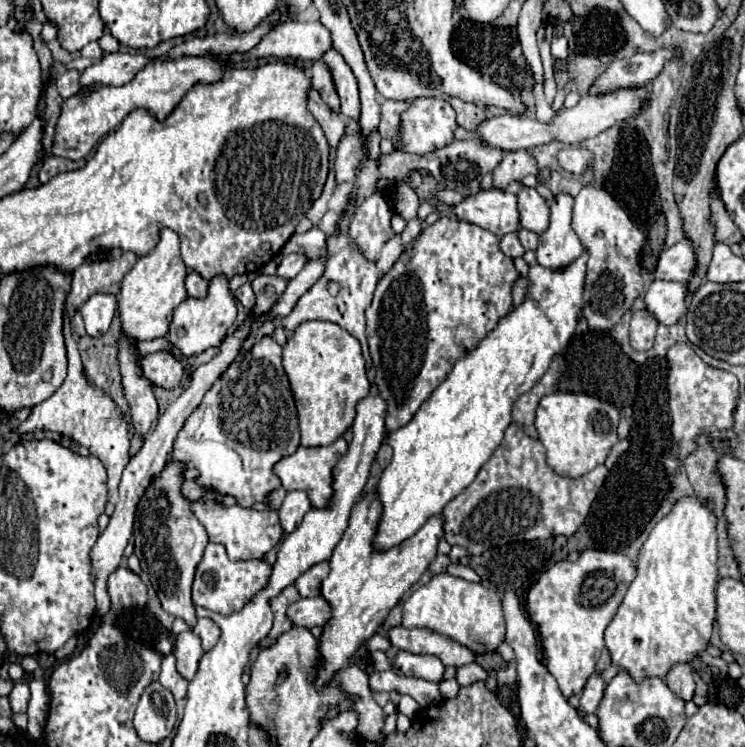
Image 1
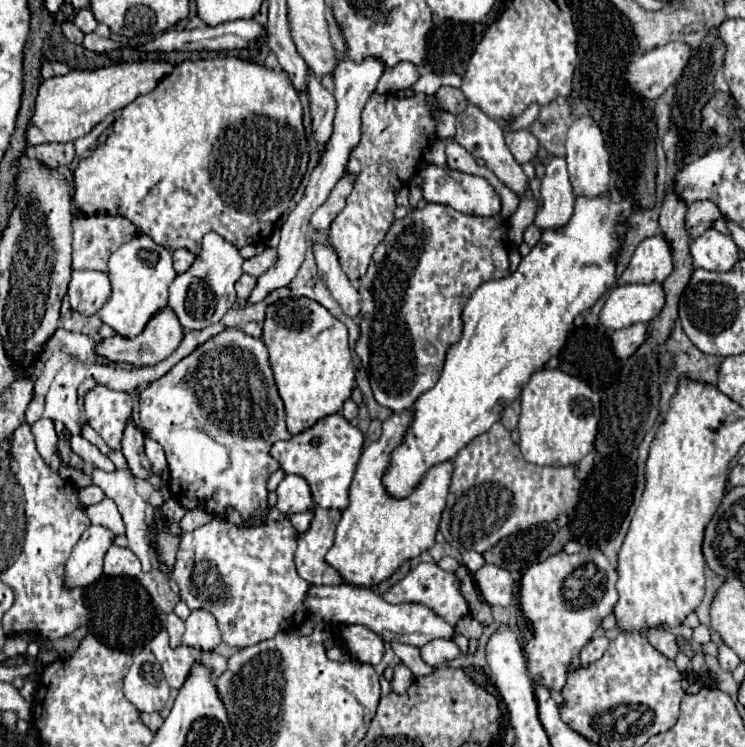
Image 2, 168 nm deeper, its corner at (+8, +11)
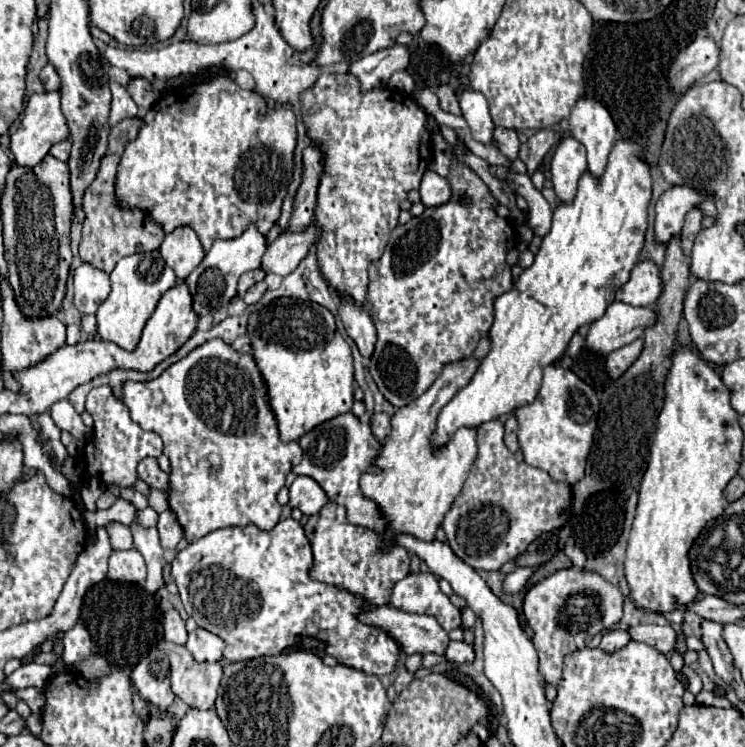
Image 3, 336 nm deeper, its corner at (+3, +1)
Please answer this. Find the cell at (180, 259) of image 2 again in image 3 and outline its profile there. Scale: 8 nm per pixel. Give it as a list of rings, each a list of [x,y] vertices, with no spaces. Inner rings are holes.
[[[177,228],[171,232],[159,248],[167,266],[171,266],[179,280],[187,278],[203,260],[205,252],[199,244],[197,234],[191,228]]]

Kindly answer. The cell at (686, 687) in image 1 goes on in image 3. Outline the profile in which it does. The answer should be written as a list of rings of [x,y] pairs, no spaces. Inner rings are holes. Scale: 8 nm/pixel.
[[[655,624],[631,626],[629,634],[633,640],[645,642],[651,648],[659,650],[661,654],[669,654],[675,648],[675,632],[671,626],[655,626]]]

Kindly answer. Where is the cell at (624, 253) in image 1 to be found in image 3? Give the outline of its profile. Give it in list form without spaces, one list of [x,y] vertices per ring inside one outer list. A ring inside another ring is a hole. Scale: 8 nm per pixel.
[[[581,98],[569,116],[571,134],[587,150],[587,170],[595,178],[601,178],[613,142],[617,140],[617,128],[609,110],[591,98]]]

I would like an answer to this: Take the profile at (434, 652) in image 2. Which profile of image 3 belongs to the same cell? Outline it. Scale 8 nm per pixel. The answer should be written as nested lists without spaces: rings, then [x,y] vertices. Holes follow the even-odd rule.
[[[449,642],[445,650],[445,658],[447,662],[453,662],[453,664],[471,664],[475,660],[475,652],[465,642]]]

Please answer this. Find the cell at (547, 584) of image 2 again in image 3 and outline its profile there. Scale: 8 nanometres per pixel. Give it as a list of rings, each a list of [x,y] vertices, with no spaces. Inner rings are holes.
[[[571,566],[533,584],[523,598],[523,614],[533,630],[533,644],[539,654],[539,672],[543,682],[557,686],[561,680],[563,658],[571,652],[583,650],[595,634],[621,622],[623,594],[619,586],[611,584],[601,574]]]

